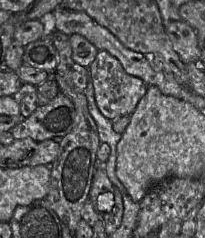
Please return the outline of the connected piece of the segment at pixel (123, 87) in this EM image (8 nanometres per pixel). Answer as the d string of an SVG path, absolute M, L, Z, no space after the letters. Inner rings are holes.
M99 50L88 69L98 109L109 120L131 115L147 92L147 84L142 79L128 74L118 59L107 51Z

